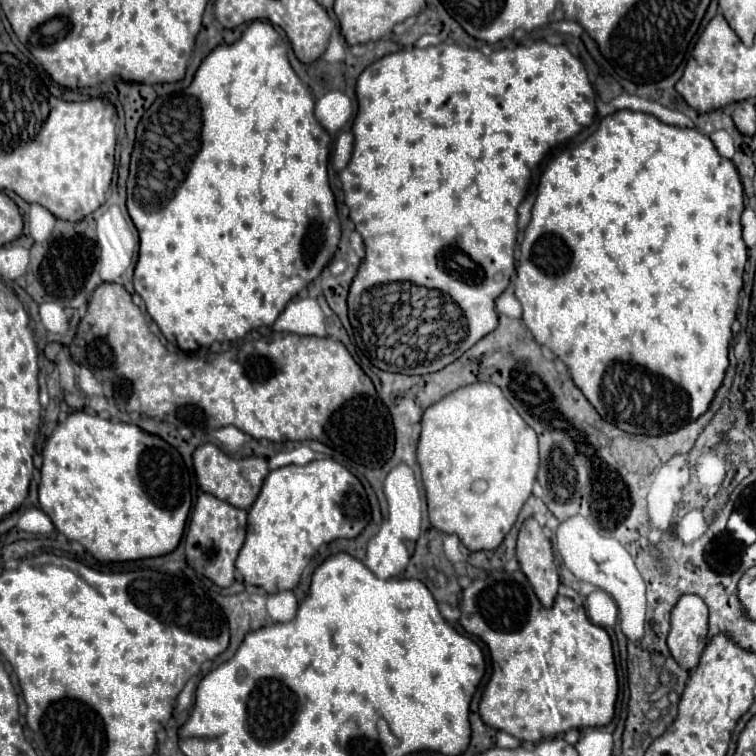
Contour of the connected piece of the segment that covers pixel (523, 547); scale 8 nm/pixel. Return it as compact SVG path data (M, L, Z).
M532 517L526 519L520 529L516 557L518 557L520 569L524 571L530 585L534 587L540 603L544 607L552 607L558 595L560 577L554 563L550 539L546 537L538 521Z

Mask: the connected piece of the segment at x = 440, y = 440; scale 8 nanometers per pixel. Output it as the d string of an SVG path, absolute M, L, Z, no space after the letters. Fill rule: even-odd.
M472 383L428 407L422 417L422 433L418 441L418 465L428 499L430 523L434 529L458 535L468 551L496 549L518 519L520 509L532 495L532 485L538 475L538 435L524 423L518 411L502 395L494 383Z

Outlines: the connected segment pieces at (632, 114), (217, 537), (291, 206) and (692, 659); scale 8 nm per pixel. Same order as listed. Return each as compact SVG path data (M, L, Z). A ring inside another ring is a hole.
M616 111L614 115L608 115L600 121L598 129L582 143L578 145L576 149L568 149L564 153L560 153L554 161L550 161L550 165L546 167L546 171L542 173L540 177L540 185L538 185L538 197L536 197L536 203L532 207L532 219L526 227L526 233L524 233L524 241L520 245L520 251L522 251L522 257L518 261L518 279L514 283L516 287L516 297L518 301L522 303L522 321L524 325L532 331L534 339L548 347L570 371L572 375L572 381L574 385L584 393L584 397L592 403L592 407L598 411L598 415L602 419L606 419L608 423L614 423L618 429L626 431L626 433L632 433L632 435L664 435L664 433L670 433L670 431L678 431L682 429L684 425L696 421L700 415L704 415L710 407L710 403L714 401L714 395L718 391L718 387L722 385L724 381L724 375L726 375L726 369L728 369L728 349L730 349L730 339L732 339L732 321L736 319L736 309L738 309L738 297L740 297L740 289L742 289L742 275L744 275L744 265L748 261L748 247L746 243L742 241L742 223L740 223L740 215L744 211L744 189L742 189L742 183L740 183L740 177L738 177L738 171L734 167L732 161L724 159L718 155L716 147L712 145L712 141L702 135L700 131L696 129L680 129L680 127L672 127L672 125L664 125L660 123L654 115L648 115L648 113L640 113L640 111Z
M202 493L192 511L190 527L184 541L188 565L200 575L214 581L218 587L230 587L234 581L234 571L236 571L234 561L246 539L246 527L248 527L248 513L244 509L232 507L230 503L220 501L214 495Z
M254 21L250 23L250 27L244 31L244 35L232 43L232 45L220 45L216 47L200 65L200 69L196 71L194 75L194 81L190 83L190 87L186 87L184 91L176 93L176 95L170 95L170 97L160 97L152 103L152 107L144 113L144 117L140 119L138 123L138 129L136 129L136 145L134 145L134 151L132 151L132 163L130 163L130 177L128 177L128 213L138 229L138 235L140 235L140 257L138 257L138 263L136 263L136 269L134 269L134 289L136 293L144 299L144 305L146 305L146 311L150 313L150 317L158 323L162 335L170 341L170 343L176 343L182 351L198 351L198 347L210 347L212 343L224 343L224 341L234 341L234 339L240 339L244 337L246 333L250 333L252 329L260 329L260 327L270 327L274 323L274 319L278 319L278 315L282 313L282 307L286 307L286 303L290 299L294 299L300 289L304 289L312 279L316 279L322 269L326 267L326 263L334 257L336 253L336 247L338 247L338 241L340 241L340 221L338 221L338 215L336 215L336 203L334 203L334 195L332 195L332 189L330 189L330 183L328 183L328 155L330 155L330 135L328 131L314 119L314 99L312 99L312 93L308 91L308 87L302 85L302 81L298 79L298 75L294 73L294 69L290 67L288 63L288 55L286 55L286 43L282 41L282 37L276 33L276 29L266 23L266 21Z
M682 595L670 617L668 647L682 669L690 671L700 663L708 643L708 607L698 595Z

